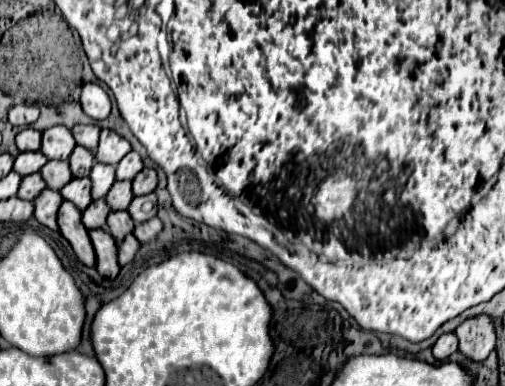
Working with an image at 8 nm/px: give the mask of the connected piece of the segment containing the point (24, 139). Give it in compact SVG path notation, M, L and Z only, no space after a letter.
M26 127L18 133L16 137L16 145L20 151L38 151L40 149L40 141L42 141L42 133L32 129L32 127Z

